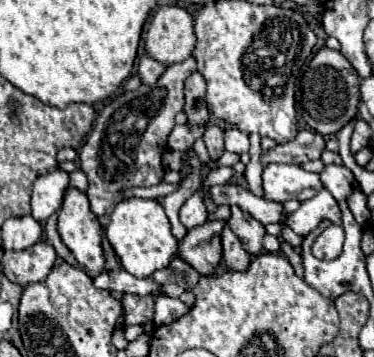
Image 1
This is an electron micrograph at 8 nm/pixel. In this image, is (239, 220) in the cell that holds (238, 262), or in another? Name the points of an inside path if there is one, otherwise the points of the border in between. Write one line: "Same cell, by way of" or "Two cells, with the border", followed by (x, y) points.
Two cells, with the border (227, 225), (240, 239), (242, 248), (251, 255)

